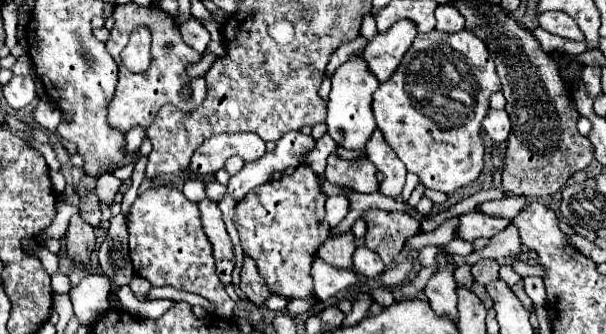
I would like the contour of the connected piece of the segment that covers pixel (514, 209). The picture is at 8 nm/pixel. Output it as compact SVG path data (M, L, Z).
M505 197L501 201L485 201L477 205L477 211L491 217L505 217L511 221L521 213L523 207L527 207L527 201L523 197Z

